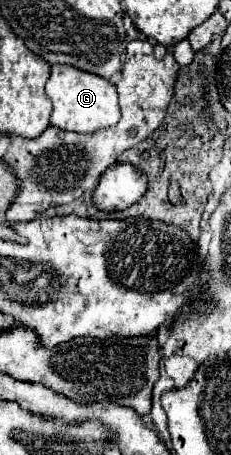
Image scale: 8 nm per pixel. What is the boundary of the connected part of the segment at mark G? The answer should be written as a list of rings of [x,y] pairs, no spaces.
[[[51,65],[51,77],[47,81],[45,93],[53,101],[51,125],[63,131],[93,133],[97,129],[113,127],[121,119],[119,95],[115,91],[115,85],[99,75],[69,65]]]

